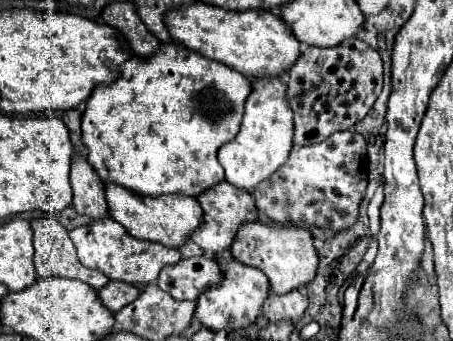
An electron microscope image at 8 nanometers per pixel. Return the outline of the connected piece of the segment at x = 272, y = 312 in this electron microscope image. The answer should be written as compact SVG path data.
M291 290L287 294L269 294L263 302L261 312L269 318L269 322L279 322L281 318L289 318L293 322L301 320L303 312L307 308L307 296L303 296L297 290Z

